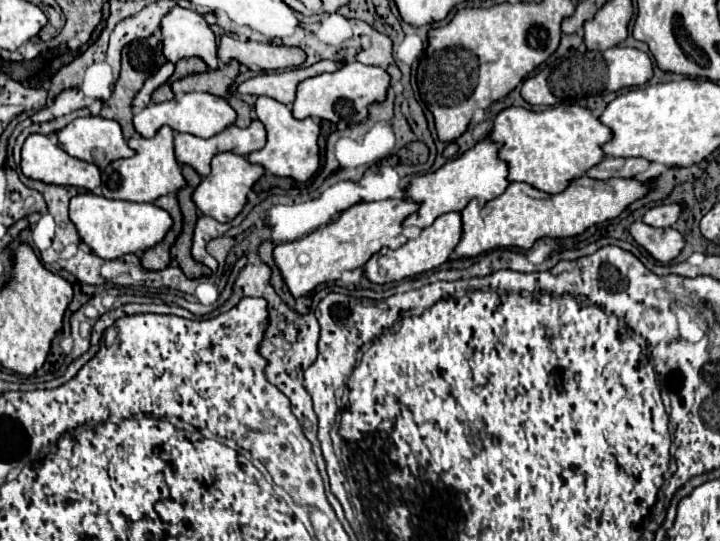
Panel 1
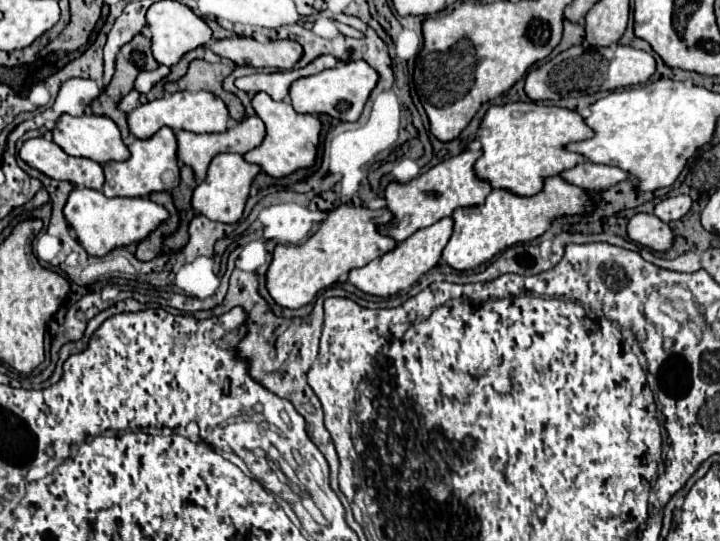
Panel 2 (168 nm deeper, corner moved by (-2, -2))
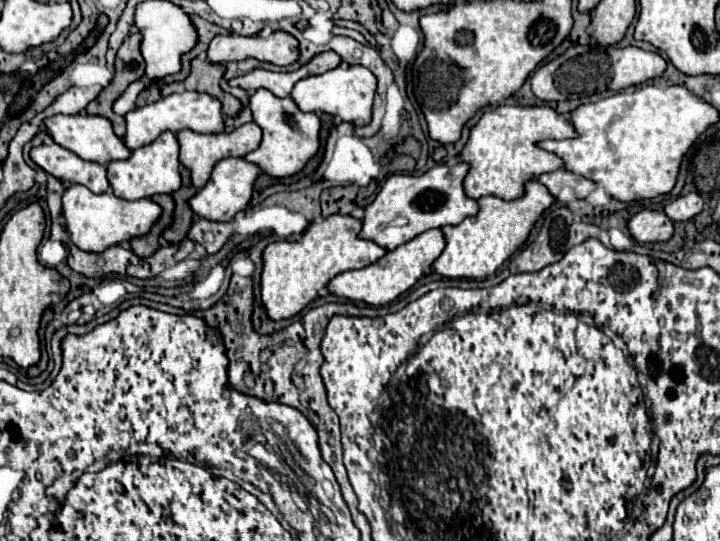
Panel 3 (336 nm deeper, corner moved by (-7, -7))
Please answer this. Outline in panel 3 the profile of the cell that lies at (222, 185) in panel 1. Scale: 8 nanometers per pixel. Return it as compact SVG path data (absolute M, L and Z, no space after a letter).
M241 157L221 159L215 165L207 185L201 191L197 191L195 197L189 199L189 207L199 217L205 217L205 219L211 219L211 221L231 221L233 215L237 211L245 209L247 203L251 201L251 191L253 191L253 183L255 183L257 175L259 175L259 167L253 165L253 163L247 163Z

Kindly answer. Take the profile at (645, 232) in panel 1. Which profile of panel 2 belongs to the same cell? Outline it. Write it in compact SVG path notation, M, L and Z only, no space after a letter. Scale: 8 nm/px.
M636 214L628 222L628 236L654 252L666 252L674 244L674 232L654 214Z

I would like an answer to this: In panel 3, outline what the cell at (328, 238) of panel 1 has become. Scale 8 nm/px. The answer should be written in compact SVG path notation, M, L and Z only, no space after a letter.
M331 215L327 219L311 221L297 241L275 241L263 251L261 271L261 303L269 319L289 319L319 297L319 291L335 275L361 269L385 255L385 249L373 241L359 239L361 221L349 215Z

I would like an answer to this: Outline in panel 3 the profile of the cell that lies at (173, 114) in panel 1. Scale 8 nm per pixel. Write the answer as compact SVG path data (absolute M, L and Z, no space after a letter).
M183 91L183 93L171 93L167 97L161 97L155 103L149 103L145 107L137 107L125 115L127 121L127 133L123 137L123 143L127 149L139 149L149 143L153 143L163 131L181 131L191 129L197 133L221 133L223 131L223 109L219 99L211 95L203 95L199 91Z

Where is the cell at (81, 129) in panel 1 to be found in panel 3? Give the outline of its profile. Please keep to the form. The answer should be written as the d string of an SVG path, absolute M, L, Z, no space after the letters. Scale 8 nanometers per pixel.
M77 113L77 115L53 115L53 117L45 119L43 123L47 125L47 131L49 131L49 135L53 137L55 143L59 143L61 147L77 153L81 159L107 165L109 161L127 159L131 155L131 151L125 147L125 143L113 133L113 127L111 127L109 119L105 119L105 117L85 115L85 113Z

